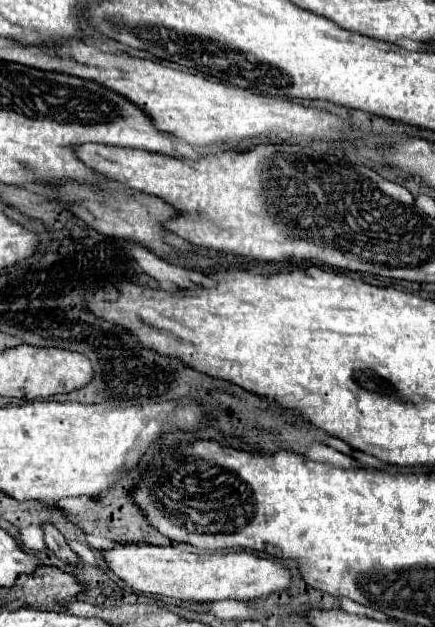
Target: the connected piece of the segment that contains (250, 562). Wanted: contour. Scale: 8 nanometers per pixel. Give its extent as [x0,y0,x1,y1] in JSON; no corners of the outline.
[103,543,291,601]

